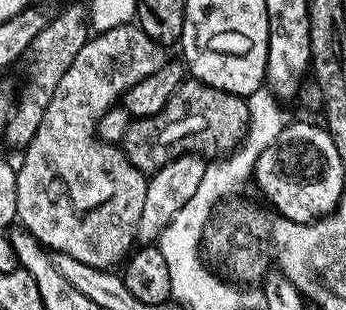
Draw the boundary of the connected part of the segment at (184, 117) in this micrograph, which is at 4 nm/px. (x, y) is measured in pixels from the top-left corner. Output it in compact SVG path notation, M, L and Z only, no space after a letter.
M186 78L171 93L171 101L151 117L133 119L123 140L125 155L135 169L152 173L190 153L216 161L241 144L249 128L249 105L242 96Z

